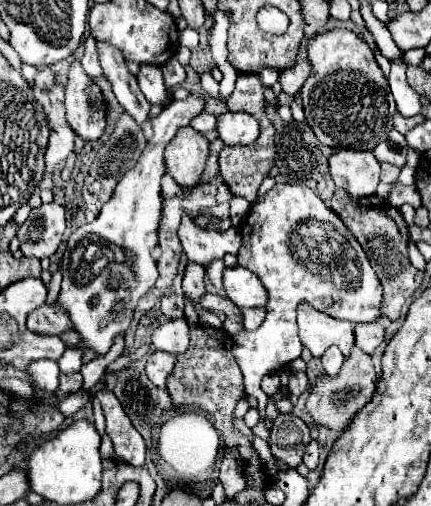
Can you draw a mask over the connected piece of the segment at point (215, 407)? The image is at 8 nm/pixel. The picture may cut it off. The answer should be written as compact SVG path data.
M190 327L190 347L182 355L176 355L174 373L168 377L168 391L174 407L198 407L212 417L218 431L232 429L234 407L244 397L242 373L232 355L232 337L224 329Z

